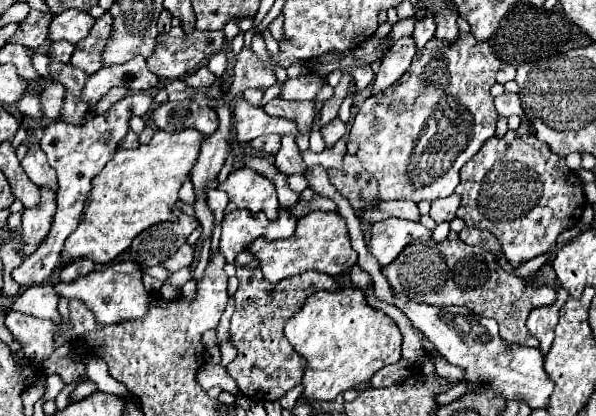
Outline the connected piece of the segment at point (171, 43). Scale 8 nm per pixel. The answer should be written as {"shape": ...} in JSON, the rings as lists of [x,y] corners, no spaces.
{"shape":[[[173,27],[169,33],[159,33],[157,35],[155,53],[147,59],[147,65],[153,73],[157,73],[157,77],[181,79],[187,73],[191,73],[203,59],[217,53],[223,47],[223,41],[225,41],[225,35],[221,31],[201,33],[199,29],[193,29],[191,33],[187,33],[183,27]]]}

